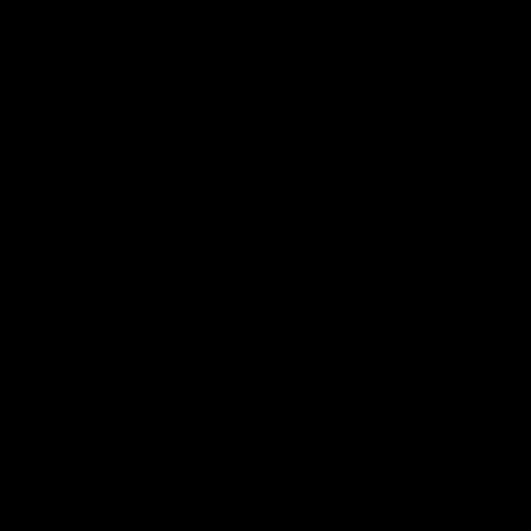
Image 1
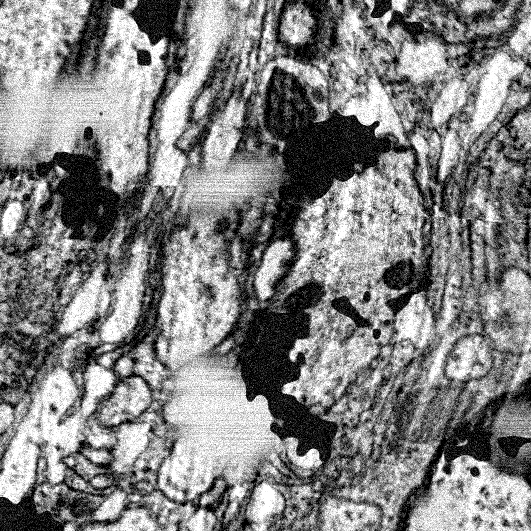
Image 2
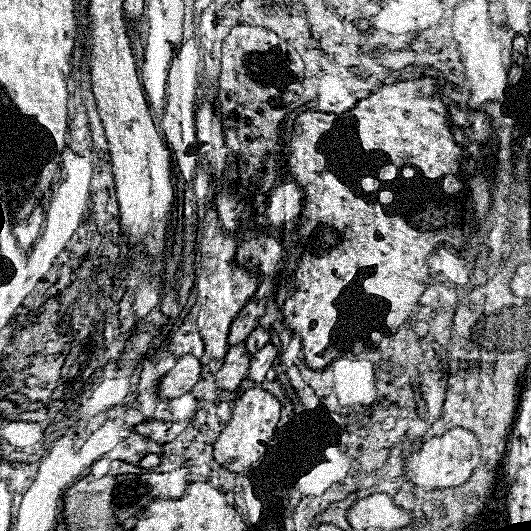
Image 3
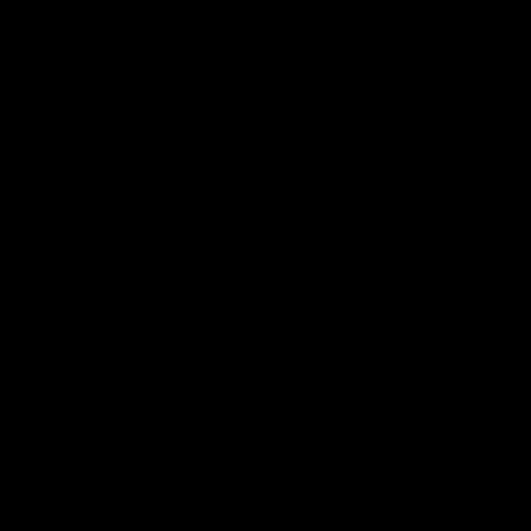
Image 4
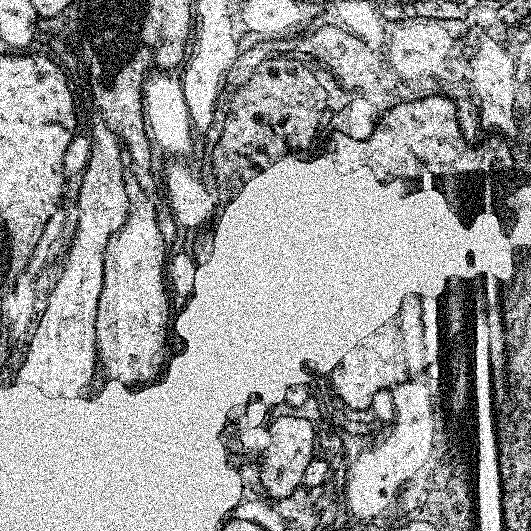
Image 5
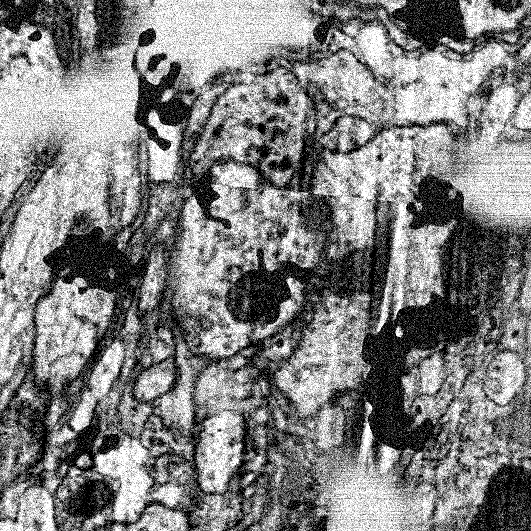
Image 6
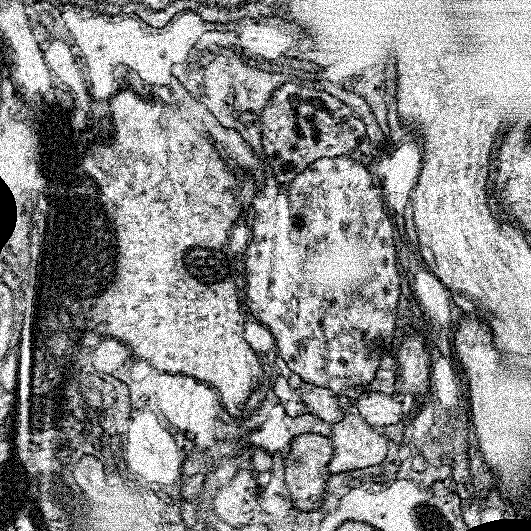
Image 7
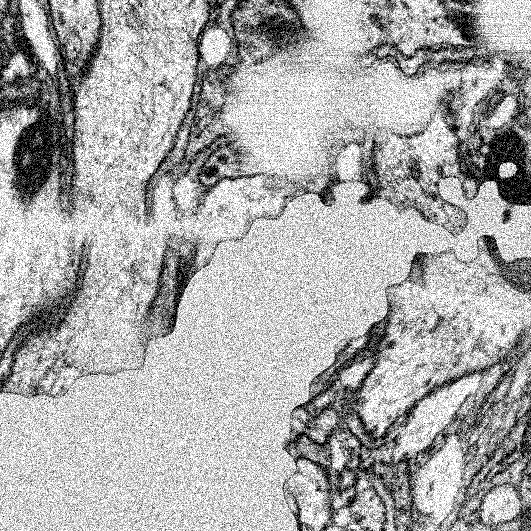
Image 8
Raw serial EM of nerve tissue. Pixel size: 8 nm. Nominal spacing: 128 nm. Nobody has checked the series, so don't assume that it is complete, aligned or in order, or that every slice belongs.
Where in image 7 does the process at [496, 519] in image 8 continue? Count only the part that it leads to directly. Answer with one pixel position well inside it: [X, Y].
[89, 477]

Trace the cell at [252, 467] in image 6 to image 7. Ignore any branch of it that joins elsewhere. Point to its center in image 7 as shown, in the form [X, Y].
[262, 463]

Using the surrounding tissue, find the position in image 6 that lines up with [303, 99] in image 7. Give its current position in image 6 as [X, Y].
[276, 96]

